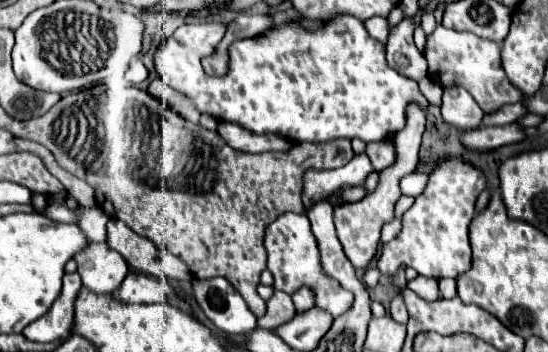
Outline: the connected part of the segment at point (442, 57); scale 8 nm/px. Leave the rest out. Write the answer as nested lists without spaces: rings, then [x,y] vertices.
[[[438,24],[436,30],[426,38],[424,58],[428,60],[428,76],[434,82],[438,82],[442,88],[466,88],[486,114],[496,112],[506,104],[520,102],[522,98],[522,92],[510,84],[500,66],[500,46],[496,42],[482,40],[470,32],[448,30]]]

